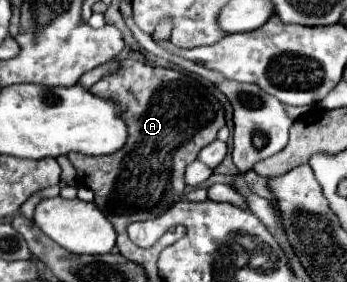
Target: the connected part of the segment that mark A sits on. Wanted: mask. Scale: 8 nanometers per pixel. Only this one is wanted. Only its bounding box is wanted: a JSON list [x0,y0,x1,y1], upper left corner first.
[68,60,226,264]

